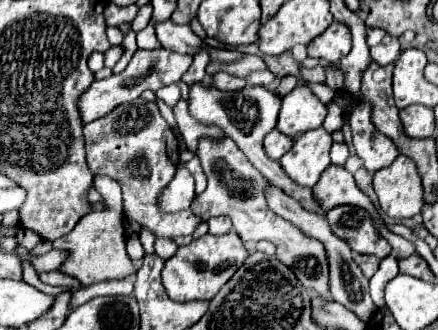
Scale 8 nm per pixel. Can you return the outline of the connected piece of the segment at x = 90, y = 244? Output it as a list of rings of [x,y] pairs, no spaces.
[[[95,176],[95,190],[103,194],[107,208],[103,212],[89,212],[83,216],[77,226],[61,236],[57,242],[53,242],[53,248],[65,250],[69,258],[59,266],[59,272],[73,276],[83,286],[103,282],[103,280],[121,280],[137,272],[137,266],[133,266],[131,258],[125,252],[125,214],[121,204],[121,186],[109,178],[109,176]]]

